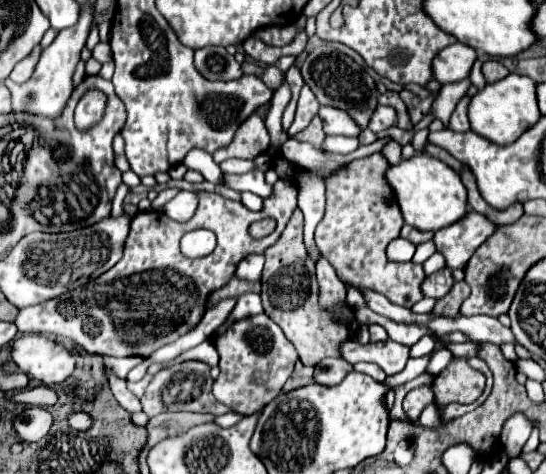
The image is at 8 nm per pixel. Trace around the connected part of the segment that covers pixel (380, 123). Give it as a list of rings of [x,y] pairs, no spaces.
[[[378,105],[378,109],[374,111],[374,117],[370,117],[370,125],[368,129],[374,131],[374,133],[380,133],[388,127],[392,127],[396,121],[396,111],[392,107],[386,107],[386,105]]]

